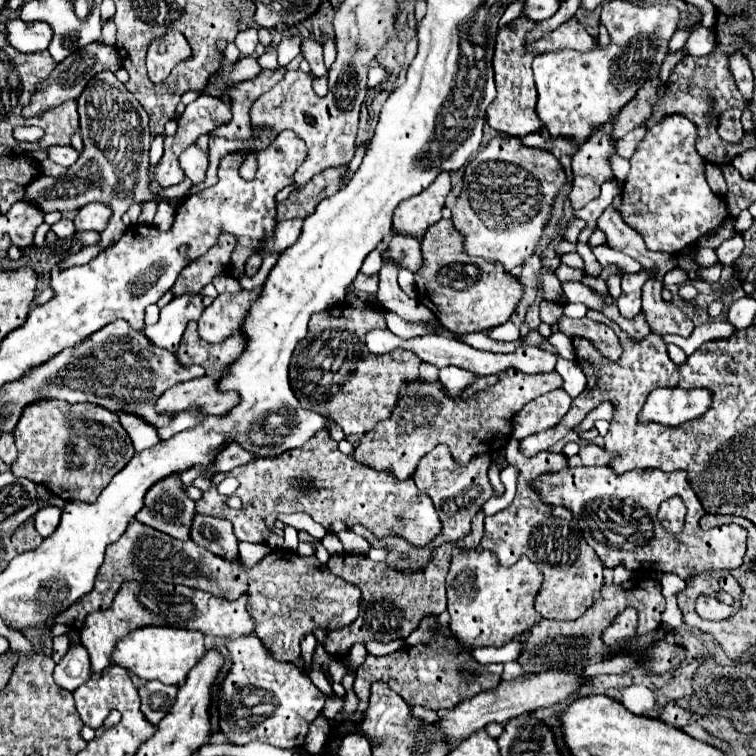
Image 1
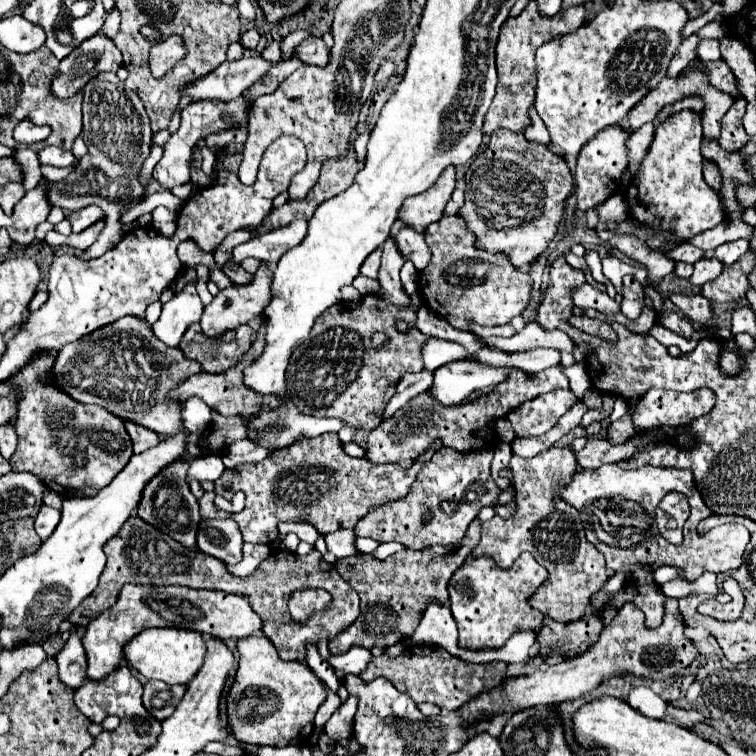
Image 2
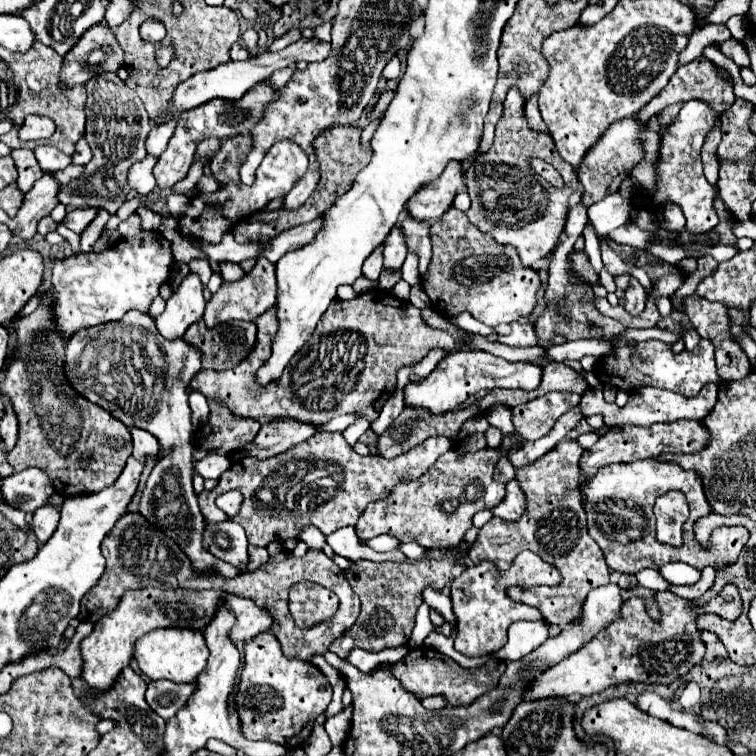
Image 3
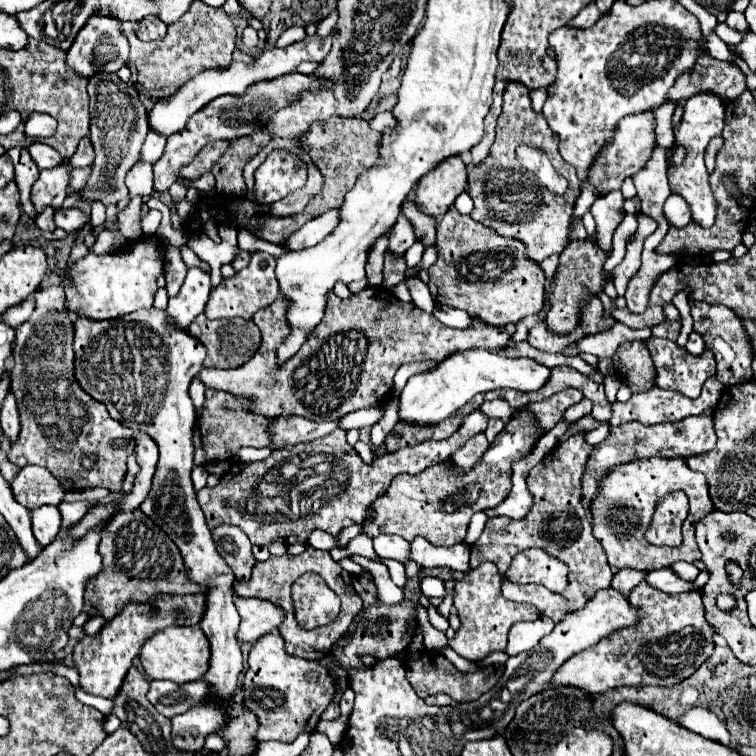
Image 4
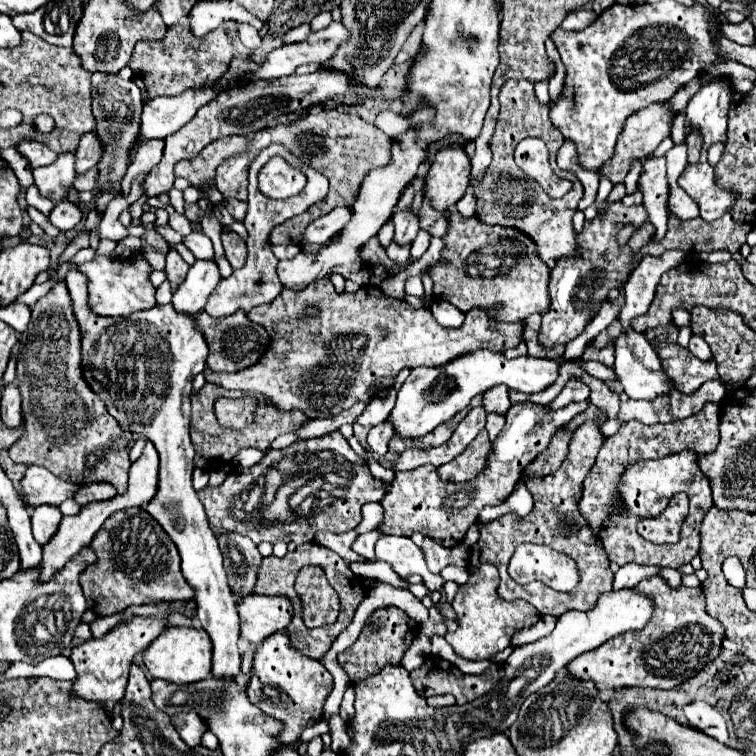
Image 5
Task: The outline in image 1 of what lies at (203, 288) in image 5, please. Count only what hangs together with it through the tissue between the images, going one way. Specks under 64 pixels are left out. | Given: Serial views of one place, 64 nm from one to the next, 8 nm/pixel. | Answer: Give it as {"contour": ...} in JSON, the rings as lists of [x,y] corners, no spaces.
{"contour":[[[182,294],[170,300],[160,310],[160,320],[154,326],[144,328],[144,334],[148,336],[148,340],[156,342],[156,346],[176,352],[184,328],[188,326],[190,320],[198,320],[202,310],[204,310],[202,298],[198,298],[196,294]]]}

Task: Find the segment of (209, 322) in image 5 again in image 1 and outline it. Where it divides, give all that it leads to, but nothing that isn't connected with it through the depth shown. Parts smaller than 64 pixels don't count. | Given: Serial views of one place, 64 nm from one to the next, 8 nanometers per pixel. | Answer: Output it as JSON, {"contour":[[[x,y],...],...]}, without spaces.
{"contour":[[[188,324],[180,348],[176,352],[182,364],[200,364],[206,374],[222,374],[226,368],[244,352],[248,340],[244,340],[244,332],[234,332],[228,340],[220,344],[208,344],[198,336],[198,324]]]}

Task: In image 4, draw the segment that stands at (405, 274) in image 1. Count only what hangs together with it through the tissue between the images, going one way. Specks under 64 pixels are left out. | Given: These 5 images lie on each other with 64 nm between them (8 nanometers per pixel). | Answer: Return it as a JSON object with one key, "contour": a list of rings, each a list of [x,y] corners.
{"contour":[[[416,240],[416,244],[414,244],[412,248],[408,248],[408,252],[406,252],[406,262],[408,262],[408,268],[414,268],[414,266],[420,262],[422,254],[424,254],[424,244],[422,244],[420,240]]]}

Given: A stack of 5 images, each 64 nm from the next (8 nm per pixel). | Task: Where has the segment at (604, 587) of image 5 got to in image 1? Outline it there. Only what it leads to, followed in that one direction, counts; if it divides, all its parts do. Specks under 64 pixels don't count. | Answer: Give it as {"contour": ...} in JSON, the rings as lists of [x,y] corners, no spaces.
{"contour":[[[510,438],[506,444],[506,462],[518,468],[518,492],[506,510],[484,520],[484,536],[480,548],[494,552],[502,566],[512,566],[522,554],[530,556],[530,560],[534,560],[536,566],[544,572],[542,590],[534,602],[536,610],[542,614],[542,618],[576,620],[594,604],[594,598],[604,584],[604,564],[586,544],[582,530],[574,520],[574,514],[564,506],[544,504],[538,490],[532,486],[534,480],[548,472],[570,468],[568,458],[562,452],[556,454],[548,450],[526,458],[518,450],[516,438]]]}

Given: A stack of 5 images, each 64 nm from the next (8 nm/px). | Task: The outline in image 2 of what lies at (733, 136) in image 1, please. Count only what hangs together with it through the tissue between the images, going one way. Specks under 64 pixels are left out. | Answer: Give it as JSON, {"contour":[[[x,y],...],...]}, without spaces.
{"contour":[[[736,98],[732,108],[722,118],[722,134],[720,134],[720,148],[726,152],[742,152],[748,142],[748,134],[742,126],[742,118],[746,112],[746,100]]]}

